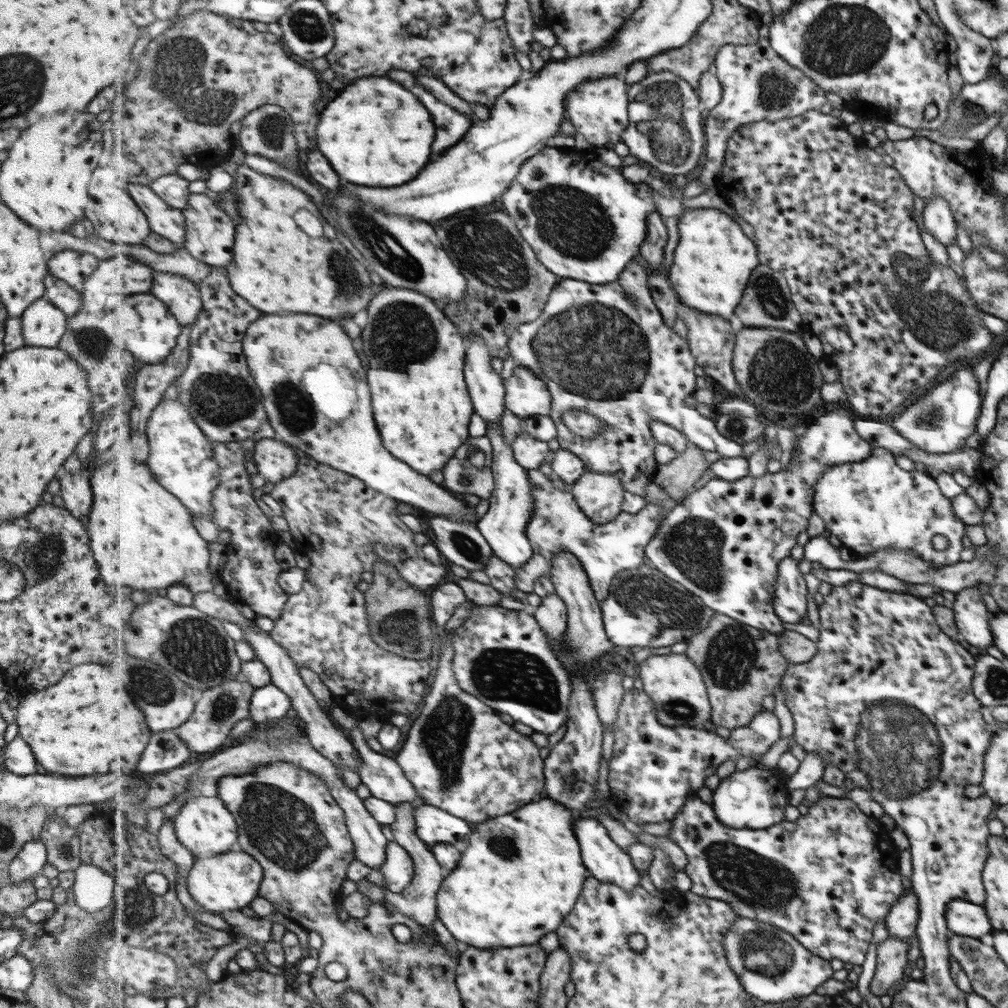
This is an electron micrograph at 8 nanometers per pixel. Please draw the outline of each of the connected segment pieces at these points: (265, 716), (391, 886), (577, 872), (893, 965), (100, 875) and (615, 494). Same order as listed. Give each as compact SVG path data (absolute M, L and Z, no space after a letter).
M272 682L256 688L252 696L251 719L268 723L283 718L292 708L292 698Z
M396 841L388 842L387 850L387 860L381 870L387 890L403 892L412 883L416 873L413 857Z
M548 797L545 799L538 798L533 803L527 804L525 808L517 810L515 814L499 816L499 820L489 820L487 824L479 824L477 832L473 832L469 836L467 850L465 850L465 845L462 847L462 859L459 866L451 874L447 874L442 882L437 894L438 918L443 921L443 924L457 940L482 949L534 945L539 943L545 935L556 933L558 928L562 926L566 916L574 910L574 906L581 900L586 880L591 875L582 857L582 844L579 842L578 836L575 835L575 830L573 830L575 829L575 820L579 820L579 817L574 814L573 809Z
M889 936L878 944L875 969L868 985L871 994L877 997L883 996L893 982L904 979L903 968L907 962L909 944L909 939L896 939Z
M81 863L75 870L72 892L79 909L98 915L111 901L113 879L106 872L91 864Z
M586 472L571 491L583 512L597 524L607 524L622 514L626 490L614 474Z

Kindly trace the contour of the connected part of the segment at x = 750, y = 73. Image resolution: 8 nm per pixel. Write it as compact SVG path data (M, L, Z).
M769 36L760 38L755 44L723 46L716 56L714 71L724 93L718 106L706 112L705 116L706 161L699 179L707 188L716 186L716 181L724 175L728 142L739 127L760 120L776 121L799 116L825 102L823 89L794 65L787 64L771 46Z

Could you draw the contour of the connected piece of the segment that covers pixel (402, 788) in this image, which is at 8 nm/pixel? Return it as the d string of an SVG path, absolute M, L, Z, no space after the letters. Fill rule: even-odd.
M358 725L349 730L348 736L351 744L355 745L361 756L356 773L359 774L362 784L367 786L372 796L380 800L387 800L395 806L403 802L414 805L421 802L417 789L407 779L399 762L371 750Z

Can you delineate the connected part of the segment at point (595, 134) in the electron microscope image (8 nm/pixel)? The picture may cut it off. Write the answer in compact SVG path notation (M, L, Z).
M617 76L587 80L566 96L566 116L593 146L612 149L630 126L629 86Z

